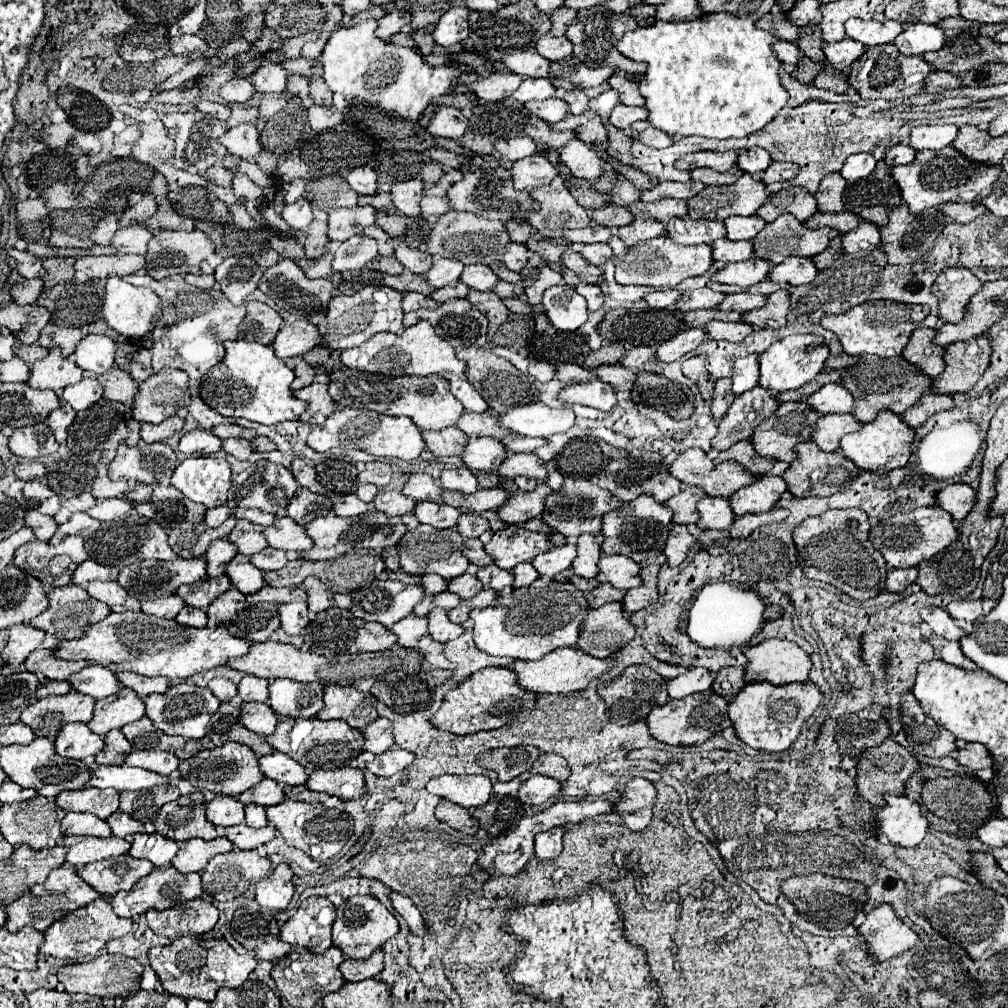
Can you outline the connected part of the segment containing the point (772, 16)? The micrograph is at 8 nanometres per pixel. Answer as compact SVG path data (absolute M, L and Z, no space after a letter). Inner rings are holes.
M780 11L780 13L768 13L764 15L762 19L756 21L756 27L758 29L764 29L764 31L770 31L772 35L776 35L778 39L784 39L784 41L794 41L798 39L798 25L790 23L790 19L786 19L788 13Z

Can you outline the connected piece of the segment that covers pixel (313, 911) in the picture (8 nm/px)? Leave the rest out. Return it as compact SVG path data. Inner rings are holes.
M308 897L286 921L280 939L290 945L302 945L312 953L326 953L332 947L332 923L336 907L326 897Z

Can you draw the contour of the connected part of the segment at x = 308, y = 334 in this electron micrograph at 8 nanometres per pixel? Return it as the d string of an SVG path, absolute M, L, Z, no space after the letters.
M302 319L296 323L286 323L280 333L276 335L272 349L276 357L286 359L286 357L300 357L314 349L316 345L322 345L320 331L314 323Z

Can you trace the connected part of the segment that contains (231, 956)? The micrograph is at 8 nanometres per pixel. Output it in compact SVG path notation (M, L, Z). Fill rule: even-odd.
M178 937L168 947L152 947L148 959L166 993L180 995L184 999L196 997L204 1001L212 1001L220 987L240 987L258 963L254 957L238 955L226 941L204 941L200 937Z

